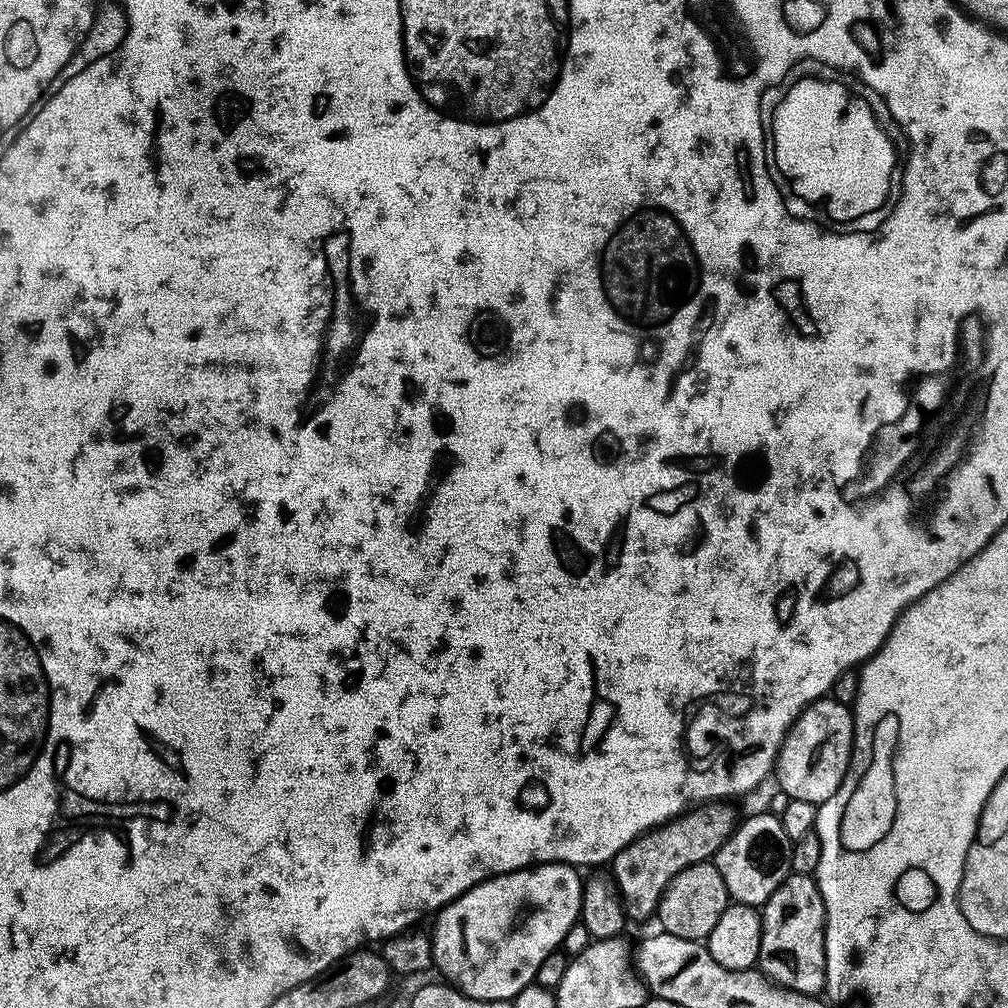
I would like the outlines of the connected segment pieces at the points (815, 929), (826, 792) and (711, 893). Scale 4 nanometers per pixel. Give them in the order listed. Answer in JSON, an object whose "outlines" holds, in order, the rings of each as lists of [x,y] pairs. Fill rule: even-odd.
{"outlines":[[[[789,874],[762,906],[760,921],[760,972],[774,985],[819,997],[825,991],[828,971],[824,953],[824,899],[815,875]]],[[[831,698],[809,704],[793,722],[776,757],[774,780],[780,783],[788,800],[801,800],[814,805],[825,804],[838,790],[852,757],[852,709]]],[[[715,863],[695,864],[682,870],[682,874],[678,874],[670,886],[666,886],[658,909],[659,927],[678,938],[707,941],[710,930],[714,930],[718,918],[722,918],[722,910],[726,910],[729,903],[726,882],[722,882],[722,874],[718,874]]]]}

